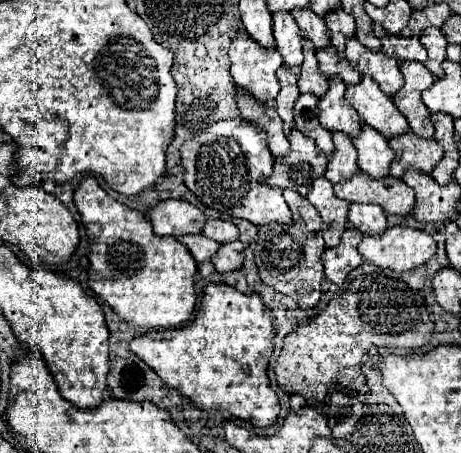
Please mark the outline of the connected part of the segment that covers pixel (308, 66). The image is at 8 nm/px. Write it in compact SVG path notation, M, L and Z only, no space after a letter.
M303 40L303 54L305 54L305 60L301 64L301 76L299 76L299 90L301 94L303 92L311 92L315 94L317 98L321 98L325 92L327 92L327 78L319 72L319 64L317 64L317 58L315 58L315 46L311 40Z

